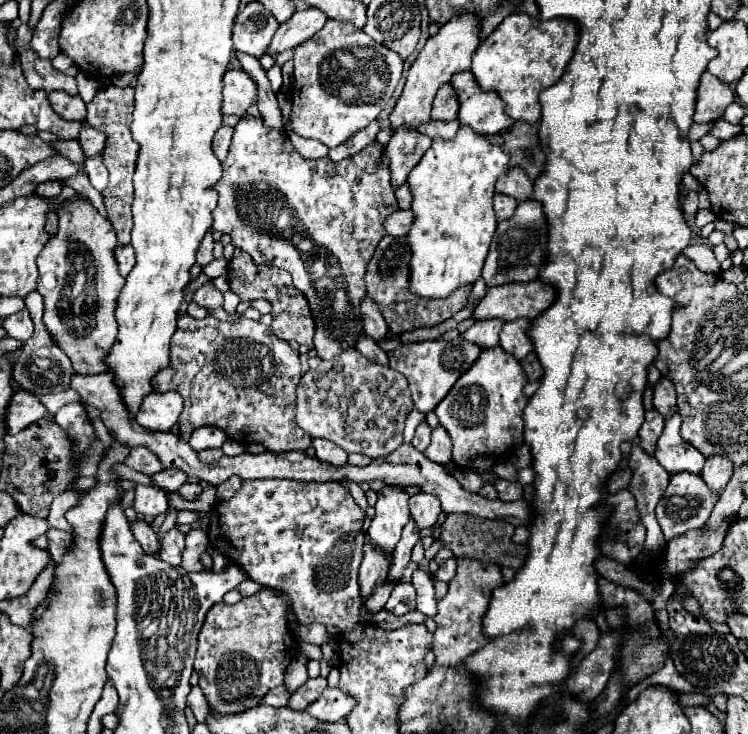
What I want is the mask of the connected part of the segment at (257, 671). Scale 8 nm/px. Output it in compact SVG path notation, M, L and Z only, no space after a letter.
M265 589L237 605L215 603L209 609L199 633L195 671L215 715L233 715L257 707L267 691L283 683L285 669L297 655L297 639L287 627L287 601L285 593Z

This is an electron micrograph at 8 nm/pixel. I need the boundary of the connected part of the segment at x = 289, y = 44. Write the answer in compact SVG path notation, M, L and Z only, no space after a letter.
M317 7L297 11L287 23L283 23L277 29L273 43L269 47L269 55L279 55L285 49L293 49L301 45L303 41L313 37L313 33L317 33L325 25L325 21L327 21L327 15Z

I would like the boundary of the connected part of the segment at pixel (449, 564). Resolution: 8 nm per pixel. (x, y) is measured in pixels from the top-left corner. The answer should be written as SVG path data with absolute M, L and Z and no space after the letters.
M449 559L449 561L445 561L443 565L439 565L439 569L435 571L435 579L439 579L439 581L445 581L445 583L449 583L451 579L453 579L453 575L455 575L455 565L457 565L457 561L455 559Z

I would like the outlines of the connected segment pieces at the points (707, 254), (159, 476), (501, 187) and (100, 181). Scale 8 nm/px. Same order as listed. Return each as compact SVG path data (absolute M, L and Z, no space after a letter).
M705 243L689 245L683 249L682 254L689 257L697 265L697 269L701 269L703 273L721 273L721 267L719 267L719 261L717 261L713 249Z
M163 469L163 471L153 475L153 481L157 483L157 487L173 493L187 481L187 475L181 473L181 469Z
M509 169L501 179L497 181L497 193L509 195L517 201L527 201L533 195L533 183L525 177L523 169Z
M95 155L95 157L87 157L85 161L85 173L91 179L91 185L97 191L103 191L107 187L107 169L103 165L103 157Z

